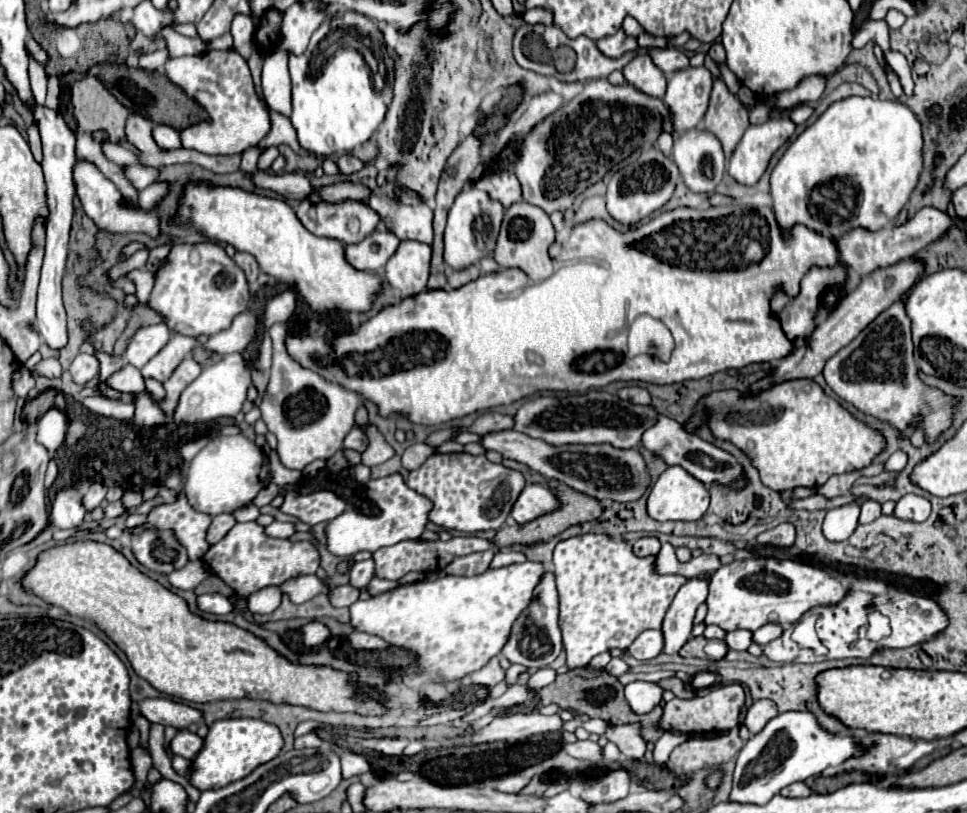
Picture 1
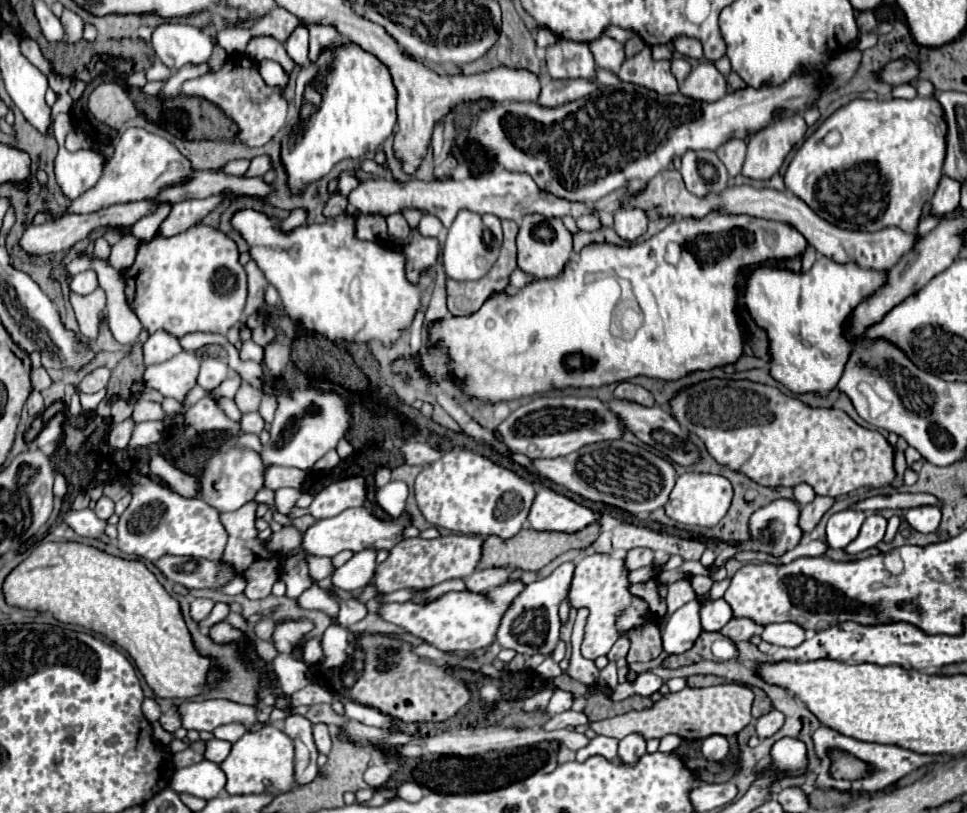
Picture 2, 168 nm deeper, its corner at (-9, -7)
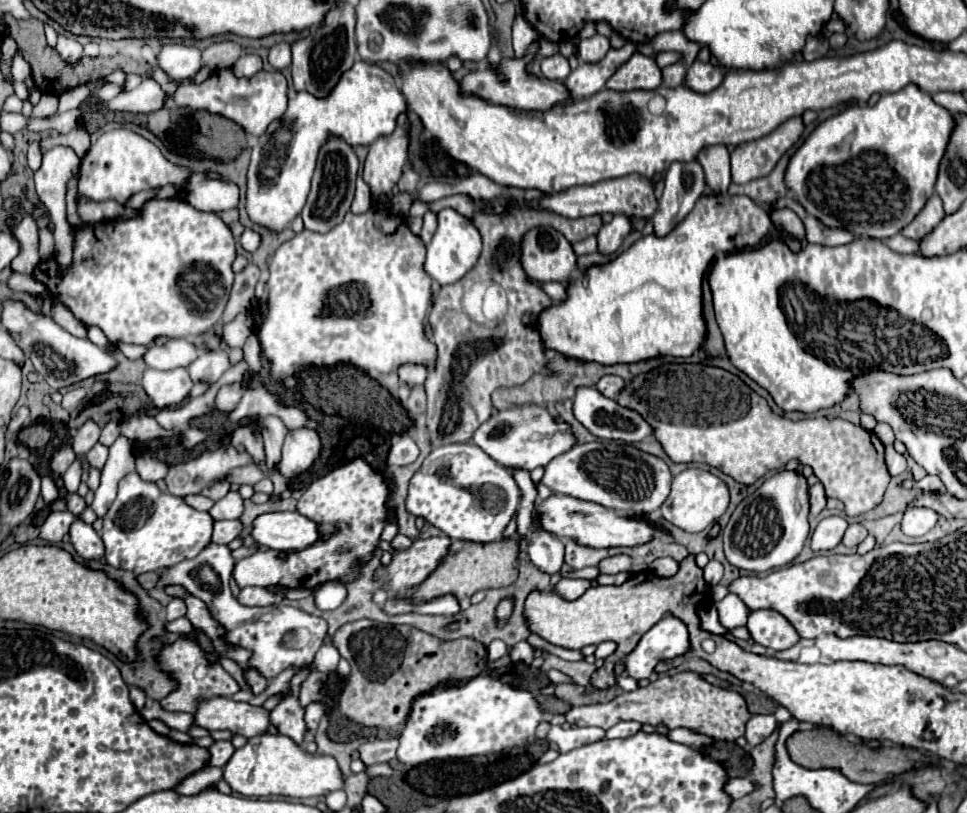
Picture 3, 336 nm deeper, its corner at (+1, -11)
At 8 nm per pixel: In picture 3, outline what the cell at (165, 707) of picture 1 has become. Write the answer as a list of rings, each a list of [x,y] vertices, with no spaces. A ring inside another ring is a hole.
[[[211,698],[209,702],[201,702],[201,706],[197,706],[193,724],[209,732],[229,730],[231,734],[251,738],[267,732],[269,712],[245,702],[235,702],[231,698]]]

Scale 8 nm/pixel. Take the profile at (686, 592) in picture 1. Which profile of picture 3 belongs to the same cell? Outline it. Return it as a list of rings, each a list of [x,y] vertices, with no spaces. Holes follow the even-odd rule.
[[[665,614],[627,656],[627,674],[635,680],[649,678],[657,662],[681,656],[689,650],[689,634],[685,622],[673,614]]]

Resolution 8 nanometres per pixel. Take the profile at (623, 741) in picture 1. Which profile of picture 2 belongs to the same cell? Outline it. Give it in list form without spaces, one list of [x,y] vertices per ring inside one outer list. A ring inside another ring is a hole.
[[[719,684],[719,686],[707,686],[707,688],[691,688],[685,686],[679,692],[667,692],[661,700],[653,702],[651,708],[645,710],[631,710],[627,714],[619,714],[605,720],[589,720],[585,712],[567,710],[561,714],[555,714],[547,724],[545,730],[555,728],[573,728],[579,724],[587,724],[597,734],[623,738],[623,734],[631,734],[631,730],[639,730],[647,740],[649,738],[663,738],[667,734],[679,734],[683,740],[697,740],[707,738],[711,734],[721,736],[733,736],[739,734],[745,726],[751,724],[751,704],[753,704],[753,692],[747,686],[741,684]]]

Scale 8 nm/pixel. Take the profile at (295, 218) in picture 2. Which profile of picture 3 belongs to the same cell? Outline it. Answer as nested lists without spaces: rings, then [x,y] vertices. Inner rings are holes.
[[[245,230],[241,236],[241,246],[247,252],[255,252],[261,246],[261,234],[257,234],[255,230]]]

